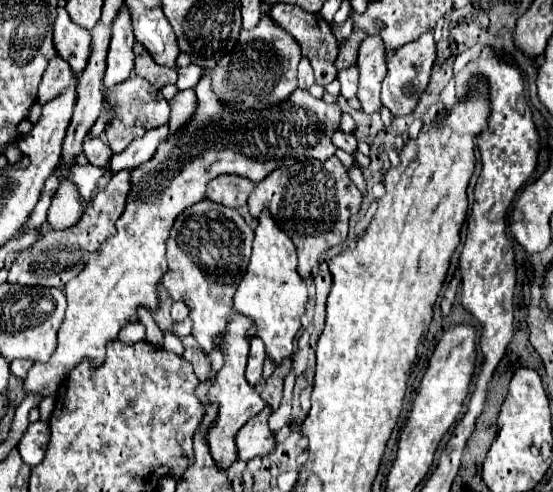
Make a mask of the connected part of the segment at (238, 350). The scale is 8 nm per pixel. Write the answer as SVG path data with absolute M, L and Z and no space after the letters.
M240 314L228 316L228 324L226 324L226 330L224 330L222 342L220 342L220 350L224 354L224 366L214 376L212 388L208 390L208 400L216 402L220 406L218 408L218 420L208 432L210 452L212 452L212 458L216 460L216 464L220 464L220 468L230 468L230 464L238 458L236 432L266 406L264 400L260 398L260 394L244 378L244 368L246 368L246 358L248 358L248 348L250 348L248 330L252 328L252 324L254 322L248 316L240 316Z

